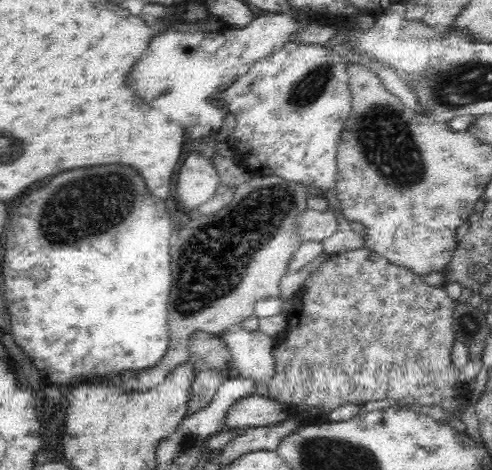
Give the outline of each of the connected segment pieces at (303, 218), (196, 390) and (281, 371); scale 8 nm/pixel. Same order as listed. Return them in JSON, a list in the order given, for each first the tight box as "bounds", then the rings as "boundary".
[{"bounds":[297,210,338,241],"boundary":[[[306,210],[297,220],[299,220],[298,235],[302,241],[324,241],[330,236],[334,236],[338,232],[338,219],[335,213],[314,212],[314,210]]]},{"bounds":[187,367,226,416],"boundary":[[[202,367],[198,370],[191,391],[189,392],[187,416],[198,412],[200,408],[207,406],[208,402],[214,398],[219,386],[226,380],[226,371],[219,372],[215,368]]]},{"bounds":[266,248,469,418],"boundary":[[[368,248],[349,250],[331,256],[323,262],[318,268],[314,269],[307,276],[302,291],[299,293],[293,309],[292,326],[287,335],[281,337],[273,350],[274,355],[274,376],[268,382],[266,395],[279,402],[288,404],[290,409],[295,410],[304,417],[312,414],[328,414],[335,411],[338,407],[346,405],[364,406],[366,402],[372,400],[384,400],[392,398],[397,407],[412,406],[413,408],[422,406],[440,406],[447,418],[452,416],[456,410],[465,410],[469,401],[469,391],[467,386],[460,381],[460,369],[452,364],[452,349],[456,342],[453,322],[454,299],[450,298],[445,287],[432,286],[424,281],[424,276],[418,276],[409,268],[392,264],[388,259],[373,253]]]}]

